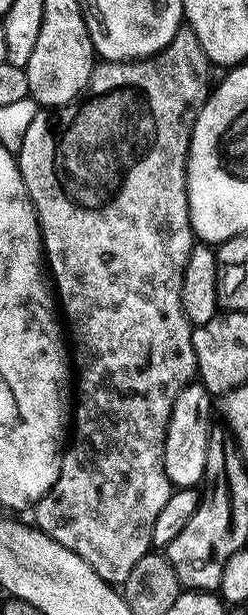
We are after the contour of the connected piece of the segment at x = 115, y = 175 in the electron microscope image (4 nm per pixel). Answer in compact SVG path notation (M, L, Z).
M179 28L168 45L152 58L132 62L99 61L79 98L73 98L66 106L51 110L39 109L32 124L28 124L28 132L24 132L24 140L16 151L18 171L24 180L34 211L38 214L44 258L52 275L57 305L68 327L68 342L72 347L72 370L76 375L76 401L72 406L74 435L71 438L69 435L68 445L63 449L62 467L56 484L52 484L50 491L32 507L32 522L36 529L56 540L56 544L64 544L64 548L76 552L80 560L88 563L105 582L111 584L126 582L128 572L132 572L132 567L140 561L140 556L151 553L152 524L156 524L156 515L164 508L164 504L168 504L168 496L172 492L162 459L166 429L170 423L176 396L180 396L185 386L191 385L196 374L196 356L190 339L192 327L182 307L184 268L188 264L192 248L196 245L196 235L190 226L190 205L186 195L186 162L190 159L190 141L198 113L210 97L210 70L212 71L210 57L204 52L200 40L196 40L196 32L188 28Z

